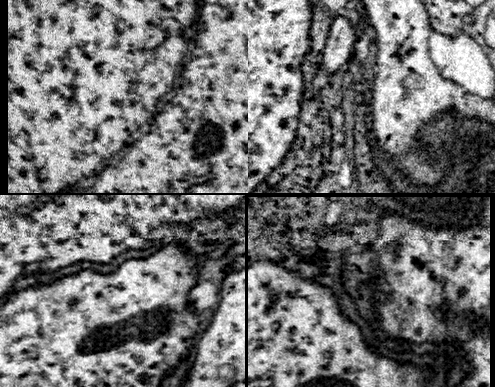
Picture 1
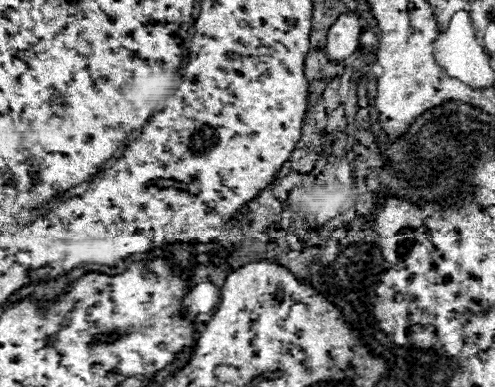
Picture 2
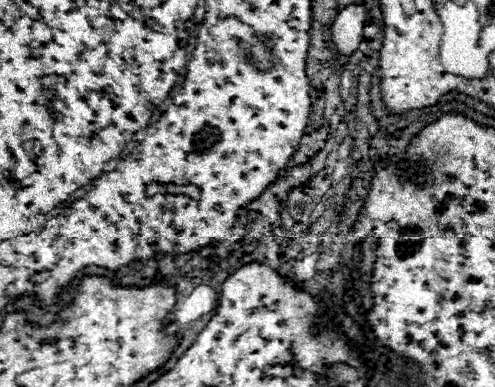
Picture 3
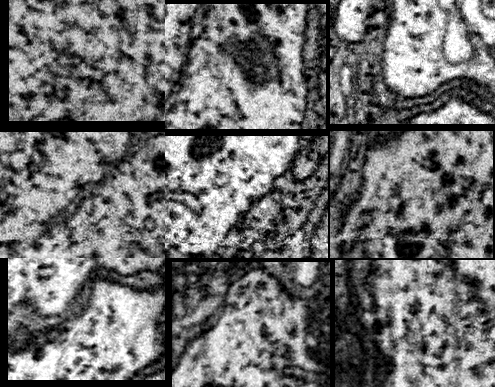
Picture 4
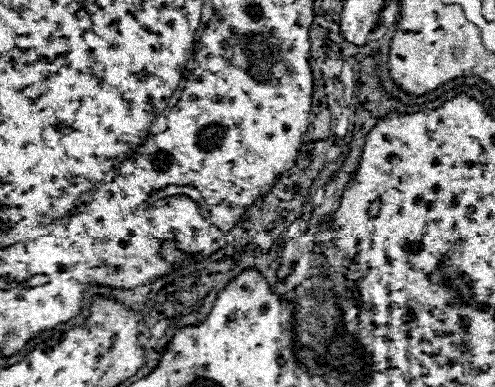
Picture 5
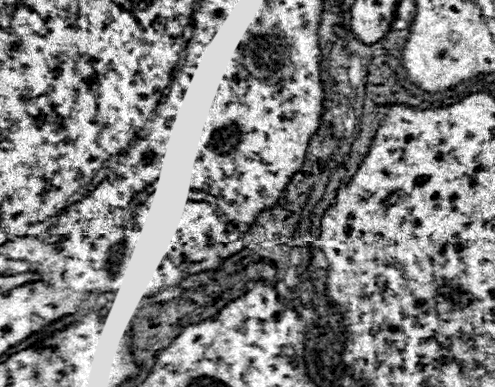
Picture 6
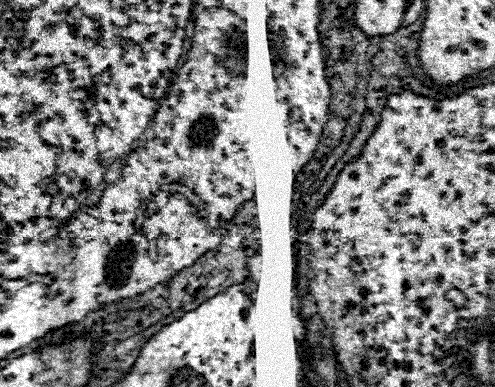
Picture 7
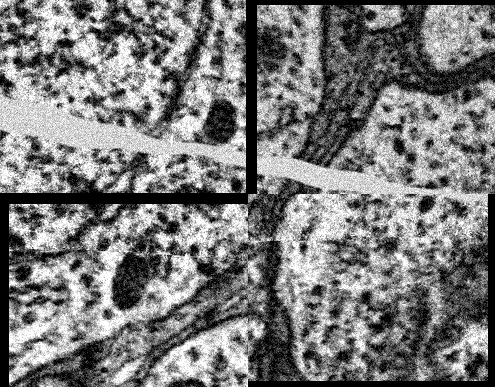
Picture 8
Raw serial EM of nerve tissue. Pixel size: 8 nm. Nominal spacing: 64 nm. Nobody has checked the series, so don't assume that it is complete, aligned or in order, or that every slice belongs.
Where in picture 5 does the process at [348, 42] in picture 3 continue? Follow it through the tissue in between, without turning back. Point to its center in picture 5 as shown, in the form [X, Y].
[360, 13]

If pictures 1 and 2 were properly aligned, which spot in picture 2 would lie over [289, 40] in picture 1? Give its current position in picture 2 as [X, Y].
[290, 41]

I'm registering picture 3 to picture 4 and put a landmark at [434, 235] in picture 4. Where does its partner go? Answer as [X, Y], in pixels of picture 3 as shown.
[436, 234]

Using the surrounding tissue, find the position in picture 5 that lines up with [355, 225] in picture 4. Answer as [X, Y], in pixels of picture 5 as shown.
[357, 224]

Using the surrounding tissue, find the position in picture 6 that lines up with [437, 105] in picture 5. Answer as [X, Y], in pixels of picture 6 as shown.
[449, 109]

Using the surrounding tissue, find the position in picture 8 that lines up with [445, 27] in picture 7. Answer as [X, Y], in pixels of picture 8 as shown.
[436, 27]

